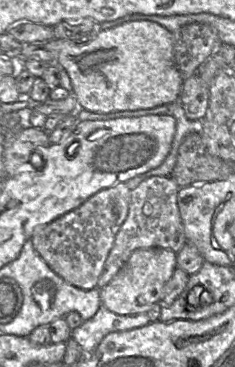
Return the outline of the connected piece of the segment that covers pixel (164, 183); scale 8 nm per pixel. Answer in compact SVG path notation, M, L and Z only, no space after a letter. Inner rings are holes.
M154 176L131 190L128 216L117 233L114 245L106 259L97 283L98 289L111 281L137 249L161 247L177 253L183 248L187 239L177 203L179 189L180 187L171 176Z

